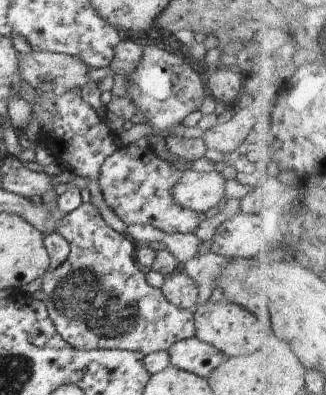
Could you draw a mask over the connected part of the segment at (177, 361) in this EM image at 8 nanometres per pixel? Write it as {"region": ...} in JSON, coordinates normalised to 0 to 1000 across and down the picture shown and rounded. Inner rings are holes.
{"region":[[[598,851],[528,871],[515,896],[521,924],[629,959],[644,957],[644,947],[702,909],[687,891],[675,891],[650,871],[607,861]]]}

